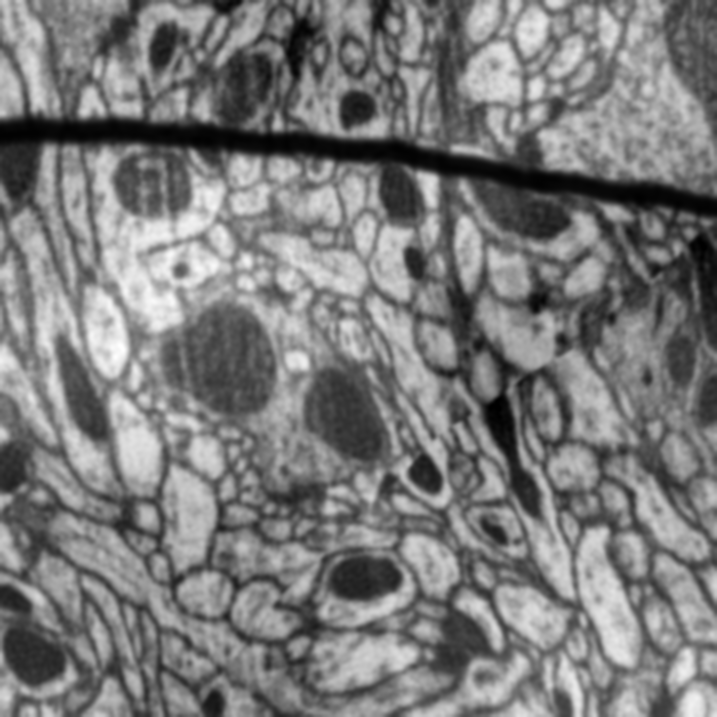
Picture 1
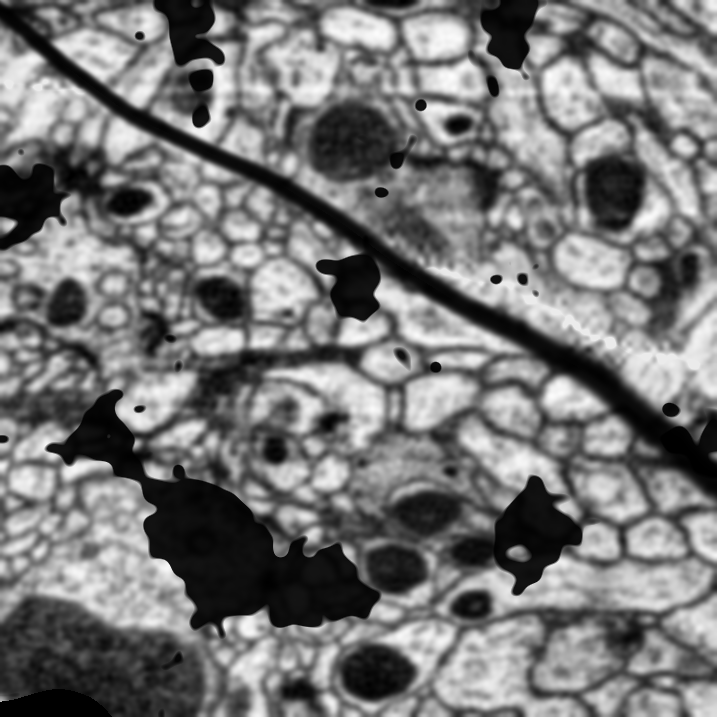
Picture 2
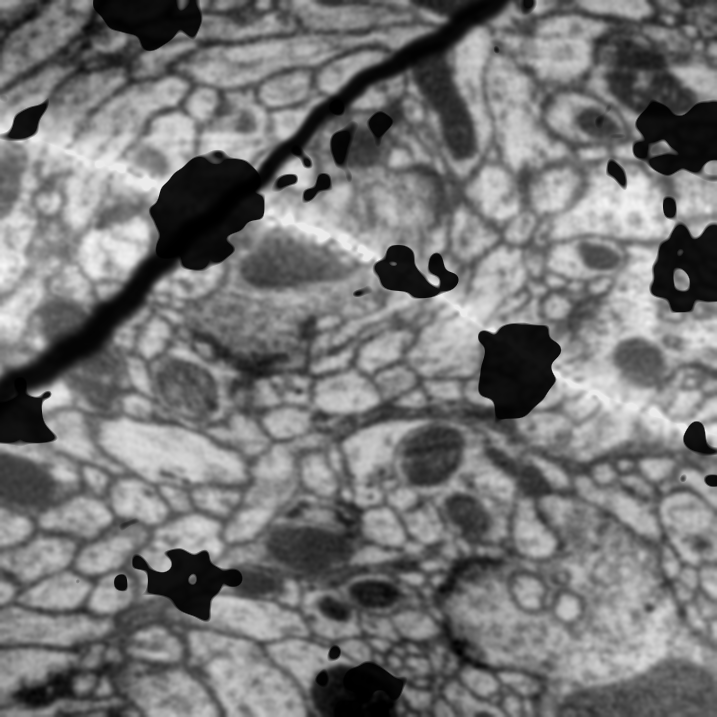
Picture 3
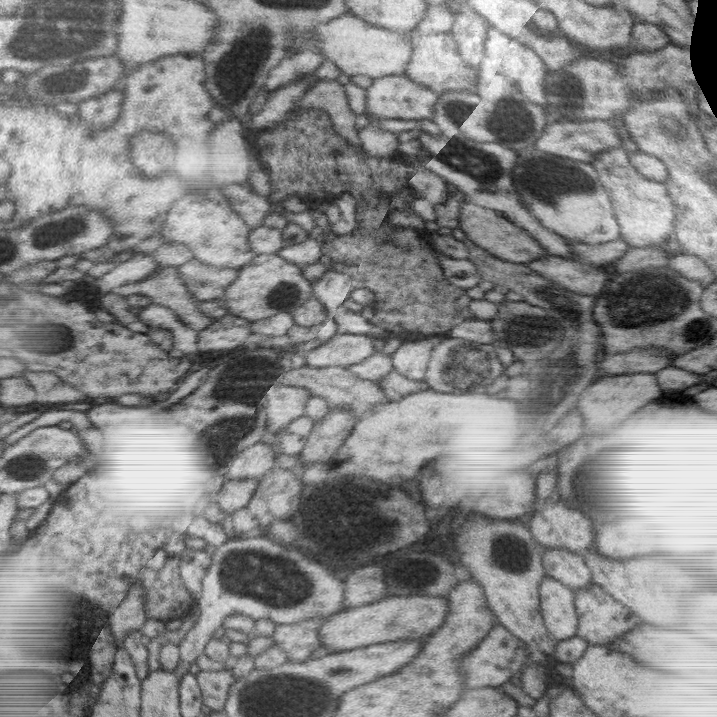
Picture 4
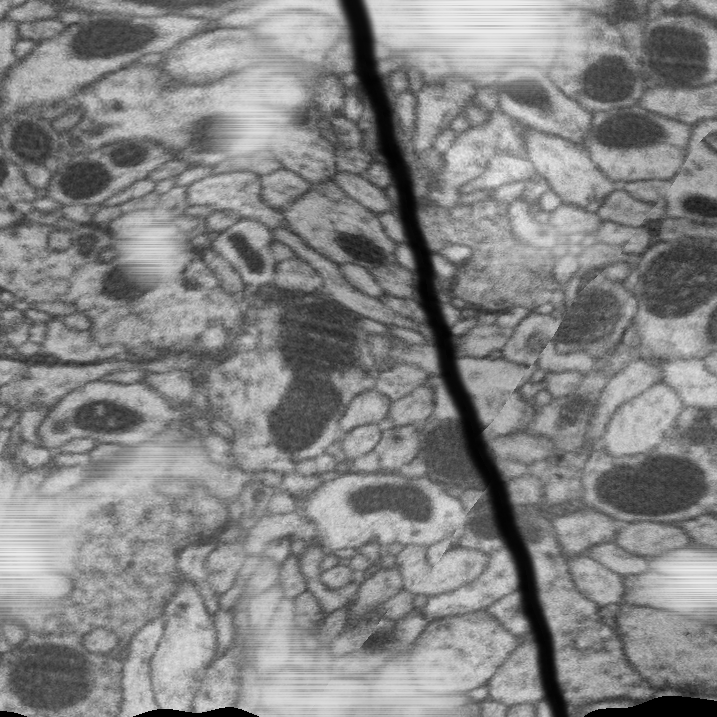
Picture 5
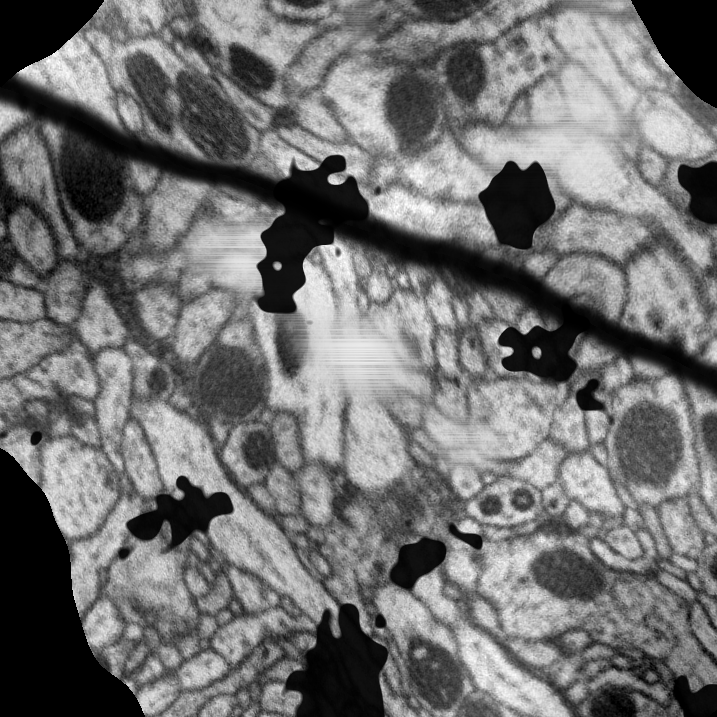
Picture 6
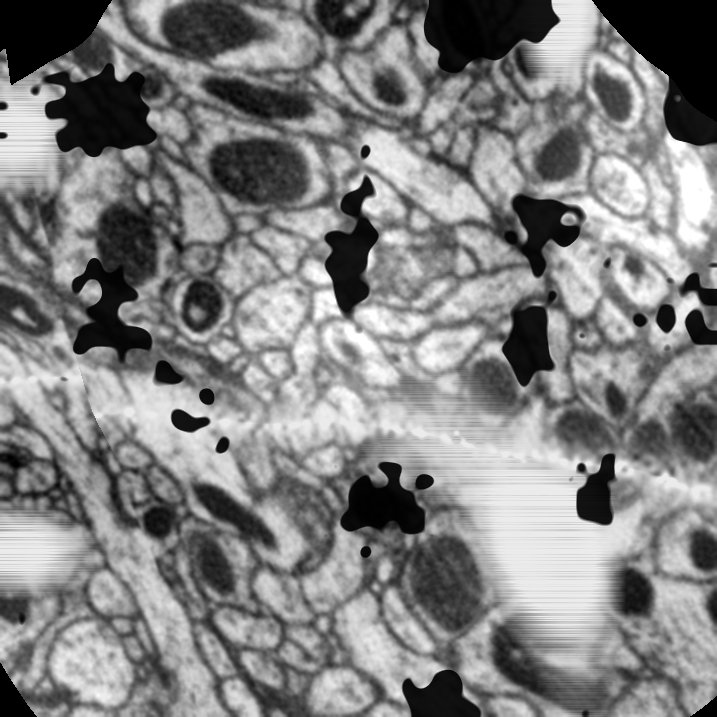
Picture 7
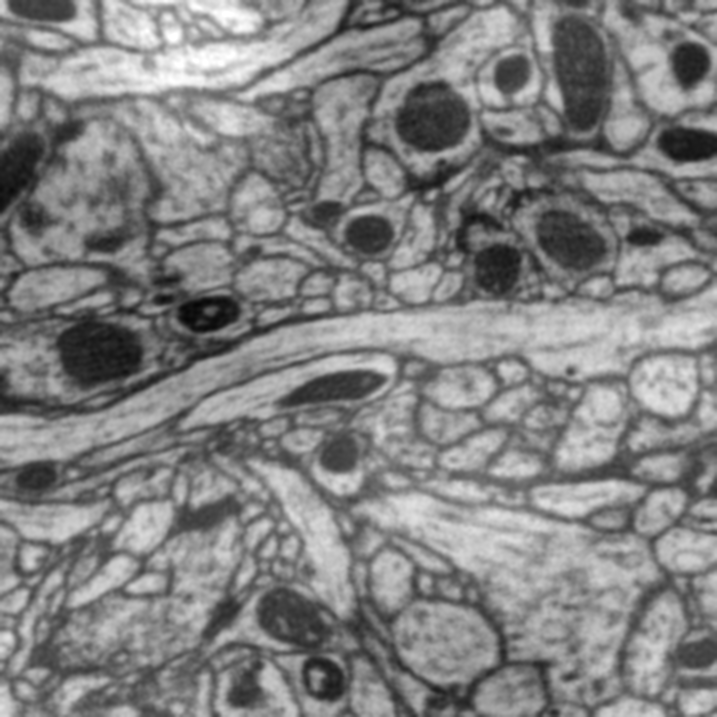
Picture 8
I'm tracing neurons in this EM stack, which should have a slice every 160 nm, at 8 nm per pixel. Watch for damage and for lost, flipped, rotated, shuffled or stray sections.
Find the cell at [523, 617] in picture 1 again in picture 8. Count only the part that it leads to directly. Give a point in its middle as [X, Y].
[667, 384]

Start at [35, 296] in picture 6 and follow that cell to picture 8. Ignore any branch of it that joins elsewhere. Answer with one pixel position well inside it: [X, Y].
[677, 550]

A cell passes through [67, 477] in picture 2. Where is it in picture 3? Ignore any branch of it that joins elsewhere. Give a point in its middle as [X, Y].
[641, 517]

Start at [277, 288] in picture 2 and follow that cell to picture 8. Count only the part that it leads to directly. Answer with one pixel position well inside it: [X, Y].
[270, 279]

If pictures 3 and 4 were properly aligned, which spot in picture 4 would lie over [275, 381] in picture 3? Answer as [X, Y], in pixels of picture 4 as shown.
[389, 339]

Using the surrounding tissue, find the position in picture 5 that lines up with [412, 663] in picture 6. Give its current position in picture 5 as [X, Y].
[144, 431]

